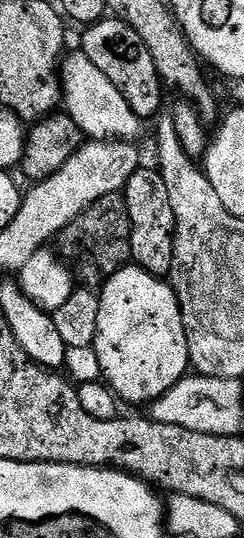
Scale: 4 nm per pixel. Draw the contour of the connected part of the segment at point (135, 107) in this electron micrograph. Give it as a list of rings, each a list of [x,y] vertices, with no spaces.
[[[115,17],[100,19],[85,31],[88,32],[85,33],[84,44],[82,44],[84,55],[90,57],[90,61],[94,61],[94,65],[98,65],[102,73],[106,73],[106,77],[110,77],[114,89],[118,89],[118,93],[126,97],[134,114],[142,121],[148,121],[151,115],[159,116],[166,87],[154,65],[154,57],[150,57],[150,49],[146,49],[142,37],[134,33],[129,23],[123,23]]]

